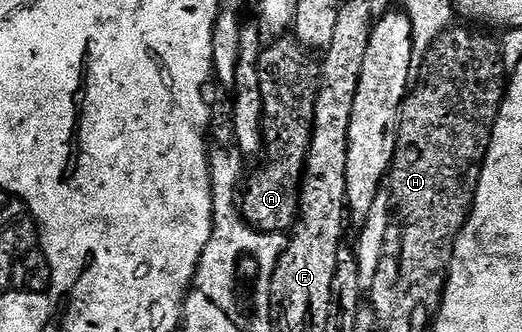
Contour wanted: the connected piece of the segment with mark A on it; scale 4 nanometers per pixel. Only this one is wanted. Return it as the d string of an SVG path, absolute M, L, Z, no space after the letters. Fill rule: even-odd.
M282 35L263 48L260 55L260 95L264 95L264 115L262 116L262 132L264 134L264 157L268 160L255 171L254 174L249 174L248 180L244 185L244 192L240 197L242 207L242 217L252 226L253 229L260 233L269 233L271 235L282 235L294 228L294 220L298 218L298 191L302 183L302 173L306 170L306 156L308 155L308 147L312 139L312 127L314 126L314 94L316 92L316 69L310 65L302 65L302 53L304 54L303 46L299 45L297 40L290 35Z

